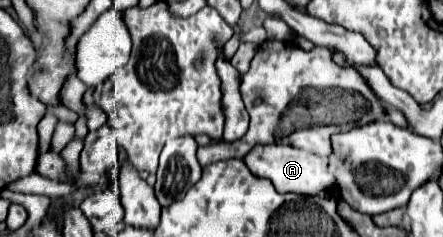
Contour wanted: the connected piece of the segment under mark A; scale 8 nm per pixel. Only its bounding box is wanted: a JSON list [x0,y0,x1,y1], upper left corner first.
[245,144,335,196]

